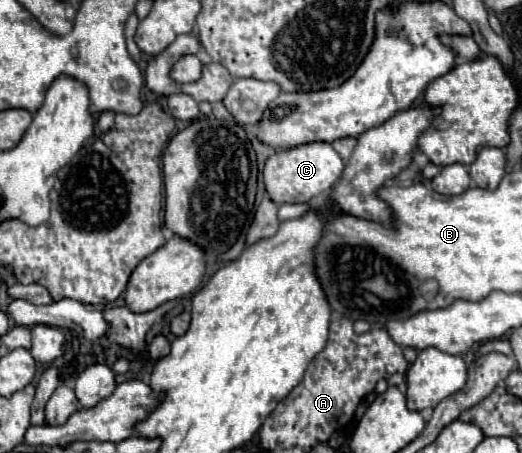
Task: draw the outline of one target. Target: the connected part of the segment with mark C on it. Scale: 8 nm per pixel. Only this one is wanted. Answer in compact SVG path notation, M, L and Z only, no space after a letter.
M311 142L289 150L275 152L267 162L263 170L263 182L269 198L275 204L307 204L313 198L323 196L327 190L333 188L333 184L339 180L343 172L343 160L327 142Z

